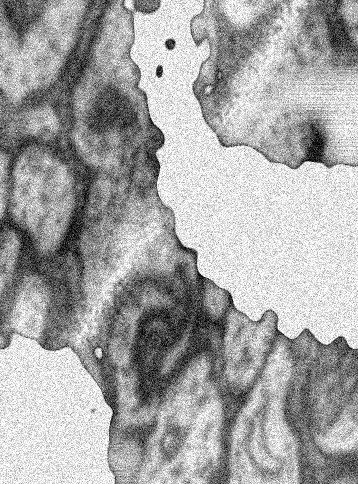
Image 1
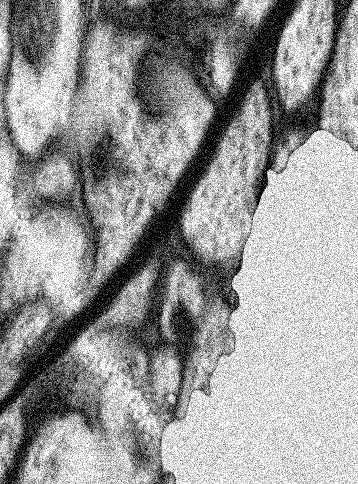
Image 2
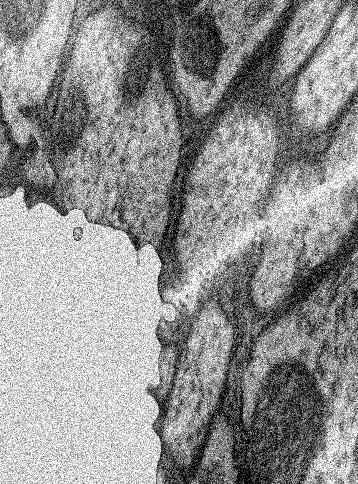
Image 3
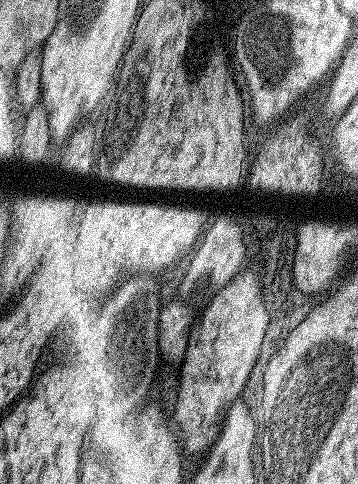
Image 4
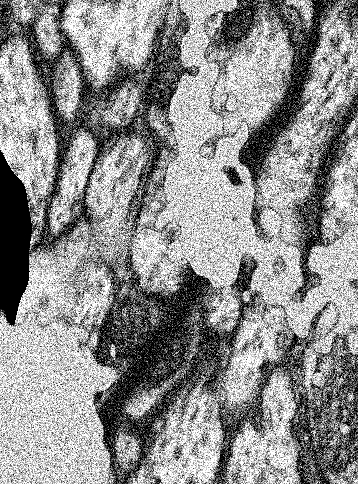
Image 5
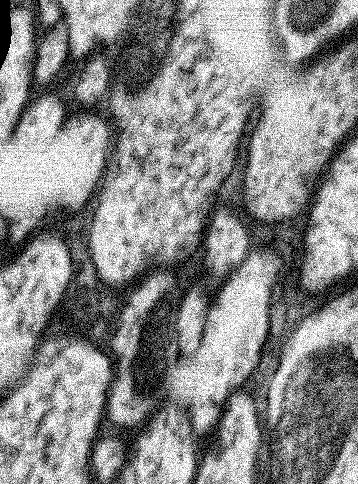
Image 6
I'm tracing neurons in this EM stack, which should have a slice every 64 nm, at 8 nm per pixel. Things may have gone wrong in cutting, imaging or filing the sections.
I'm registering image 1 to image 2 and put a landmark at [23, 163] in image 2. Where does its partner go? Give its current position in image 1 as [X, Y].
[5, 106]

